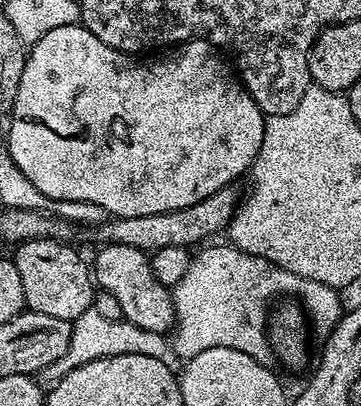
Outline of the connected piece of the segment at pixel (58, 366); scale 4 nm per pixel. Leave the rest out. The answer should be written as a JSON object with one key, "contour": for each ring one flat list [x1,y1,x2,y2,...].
{"contour":[[212,245,201,246,197,250,201,251,197,255,195,252,189,258,186,273,182,273,175,287,171,288,172,304,176,310,176,322,170,332,172,347,164,335,154,333,150,329,142,329,125,318,109,321,108,318,102,317,102,313,98,313,95,307,91,307,72,323,72,336,66,353,45,368,42,372,43,378,55,381,70,373,75,367,81,367,95,359,126,353,154,357,167,367,175,368,176,355,180,361,187,361,198,357,198,353,206,353,206,349,225,347,238,349,238,353,246,353,246,357,254,357,260,363,268,363,273,358,268,341,268,302,276,298,279,300,281,297,295,297,309,316,316,315,316,327,321,333,335,329,336,322,342,314,342,306,340,307,336,299,320,303,320,295,333,294,334,289,330,285,322,285,322,281,303,279,300,275,282,269,277,263,240,251,231,245,208,246]]}

